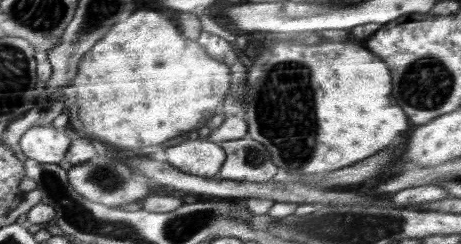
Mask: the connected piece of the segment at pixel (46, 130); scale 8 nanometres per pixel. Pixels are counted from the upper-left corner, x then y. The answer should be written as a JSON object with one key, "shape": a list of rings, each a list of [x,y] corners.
{"shape":[[[52,125],[35,126],[27,130],[19,140],[20,148],[28,159],[42,162],[43,165],[60,164],[69,150],[70,138],[58,132]]]}

